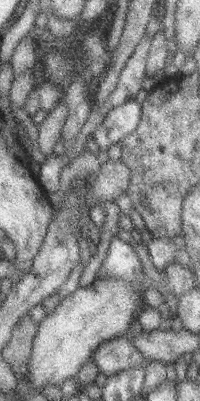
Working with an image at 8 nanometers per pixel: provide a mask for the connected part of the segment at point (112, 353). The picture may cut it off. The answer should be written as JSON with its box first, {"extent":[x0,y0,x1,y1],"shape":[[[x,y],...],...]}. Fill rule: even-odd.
{"extent":[90,337,149,376],"shape":[[[125,337],[113,338],[99,344],[90,355],[98,373],[112,376],[119,371],[129,370],[131,366],[143,366],[149,363],[131,342]]]}

